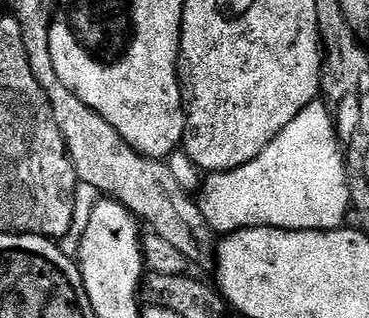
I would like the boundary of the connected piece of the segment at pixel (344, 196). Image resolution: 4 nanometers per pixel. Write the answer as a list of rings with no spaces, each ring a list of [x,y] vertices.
[[[315,100],[308,104],[248,164],[235,170],[225,170],[223,174],[211,173],[210,178],[201,183],[196,201],[204,220],[208,220],[215,235],[225,236],[237,230],[247,230],[257,226],[271,226],[281,230],[337,230],[343,225],[347,210],[351,209],[350,189],[346,183],[346,163],[340,149],[340,139],[336,129],[336,118],[325,101]]]

